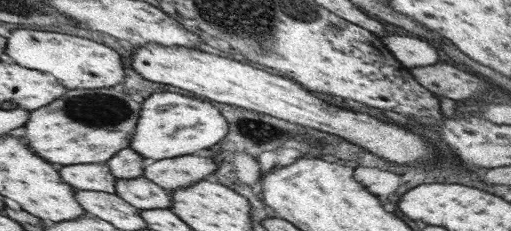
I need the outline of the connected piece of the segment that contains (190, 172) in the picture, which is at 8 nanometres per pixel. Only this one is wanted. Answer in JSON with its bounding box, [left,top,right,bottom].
[144,154,216,190]

